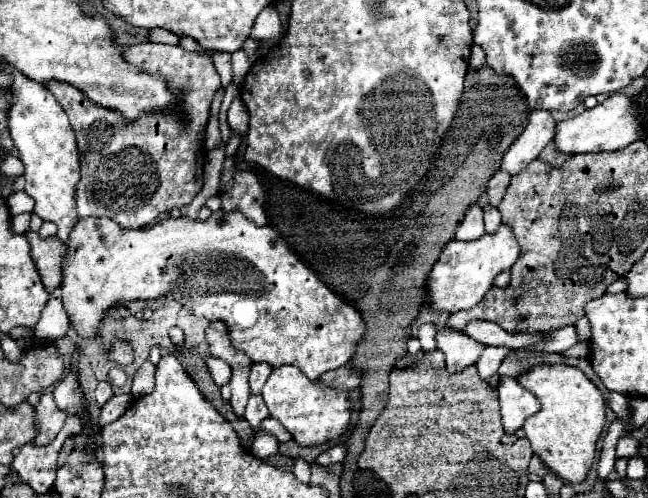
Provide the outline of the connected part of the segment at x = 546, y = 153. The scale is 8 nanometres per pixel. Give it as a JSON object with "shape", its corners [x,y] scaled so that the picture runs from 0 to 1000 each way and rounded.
{"shape":[[[847,285],[841,297],[838,297],[838,305],[835,305],[835,313],[832,313],[835,321],[841,321],[841,325],[847,325],[847,329],[856,329],[856,333],[866,333],[878,313],[875,309],[866,309],[863,301],[860,301],[860,293],[853,293],[853,285]]]}

